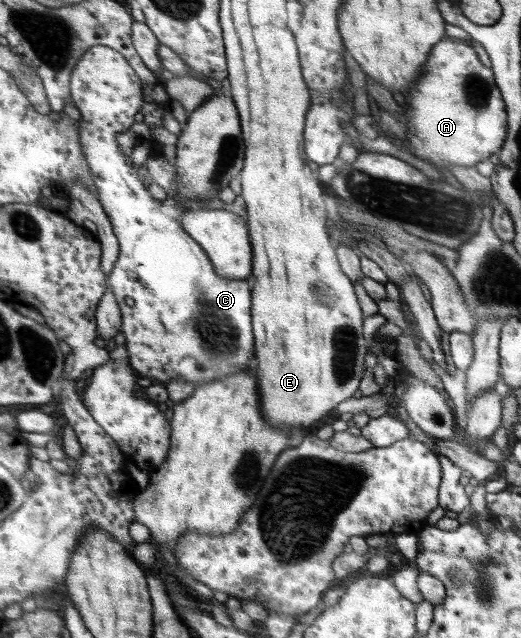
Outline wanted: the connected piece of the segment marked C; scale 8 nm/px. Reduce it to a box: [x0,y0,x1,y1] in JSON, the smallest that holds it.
[70,45,254,386]

